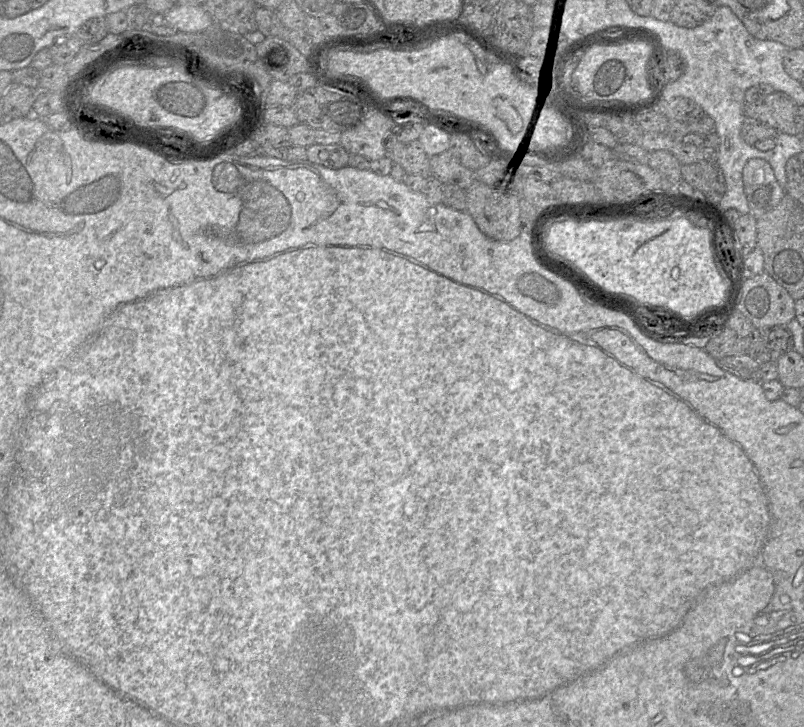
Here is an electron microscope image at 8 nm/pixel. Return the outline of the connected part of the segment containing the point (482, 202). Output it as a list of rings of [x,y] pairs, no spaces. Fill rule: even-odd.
[[[475,181],[464,189],[467,212],[479,229],[497,241],[511,241],[523,235],[522,193]]]

